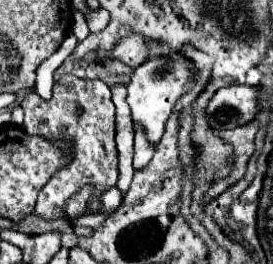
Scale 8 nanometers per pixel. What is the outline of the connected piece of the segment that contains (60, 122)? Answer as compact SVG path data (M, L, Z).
M63 74L55 86L53 96L43 100L29 92L21 108L25 112L23 130L27 134L43 136L45 140L69 140L71 160L59 168L51 180L41 188L35 214L41 218L57 218L65 214L65 200L81 188L81 184L97 184L97 188L115 186L117 182L117 150L115 150L115 106L111 102L111 88L101 80L83 80L73 74Z

